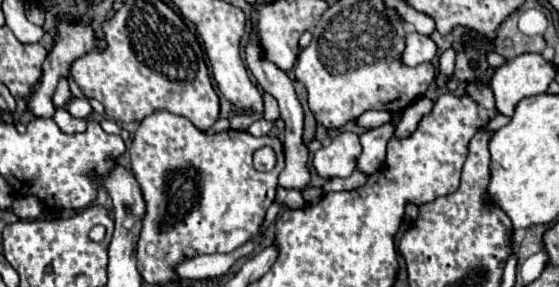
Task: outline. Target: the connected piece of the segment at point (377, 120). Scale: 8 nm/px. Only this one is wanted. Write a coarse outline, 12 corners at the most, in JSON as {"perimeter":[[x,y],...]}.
{"perimeter":[[368,110],[356,124],[370,130],[390,120],[388,112]]}

